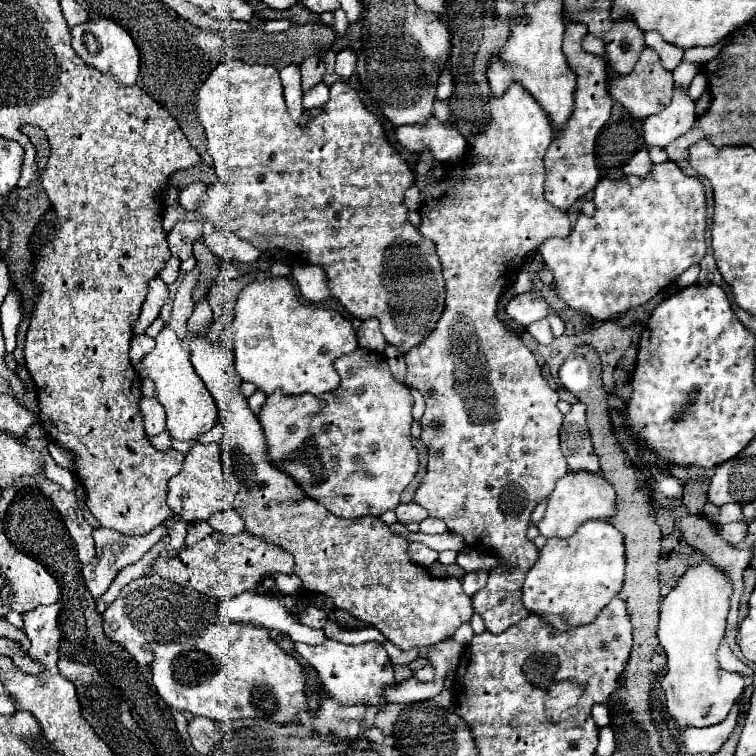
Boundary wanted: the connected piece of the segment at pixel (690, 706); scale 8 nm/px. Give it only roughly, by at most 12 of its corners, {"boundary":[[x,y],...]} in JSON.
{"boundary":[[703,562],[661,600],[661,686],[680,730],[723,722],[745,688],[715,656],[731,582]]}

